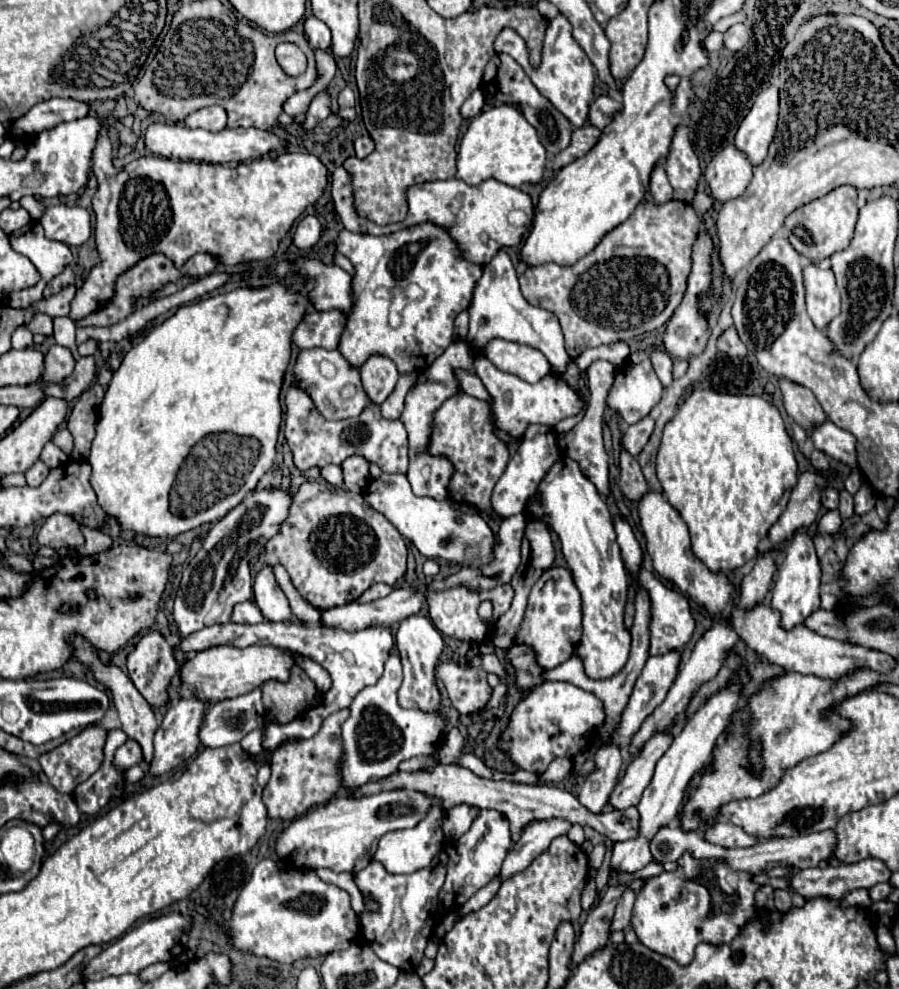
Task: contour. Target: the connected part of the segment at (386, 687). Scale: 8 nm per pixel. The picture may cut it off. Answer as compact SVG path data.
M391 654L385 662L385 672L379 678L377 684L367 686L361 690L353 702L351 702L351 716L343 724L343 762L341 762L341 784L345 788L357 788L373 778L385 778L385 774L393 774L397 770L401 760L407 760L411 756L431 756L439 744L445 740L445 726L447 716L443 710L437 712L425 712L425 710L405 710L397 704L397 690L401 686L401 660L397 654Z

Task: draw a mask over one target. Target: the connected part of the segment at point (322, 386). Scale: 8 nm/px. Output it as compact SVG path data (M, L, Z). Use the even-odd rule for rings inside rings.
M313 348L313 350L305 350L303 354L297 356L297 364L295 364L295 380L301 388L309 390L315 406L321 410L321 414L327 420L347 420L353 418L357 414L361 414L367 406L371 406L369 396L363 390L361 378L359 378L359 368L351 366L339 350L323 350L323 348ZM321 362L327 362L333 366L333 374L323 374L321 370ZM351 384L351 392L343 392L343 388Z

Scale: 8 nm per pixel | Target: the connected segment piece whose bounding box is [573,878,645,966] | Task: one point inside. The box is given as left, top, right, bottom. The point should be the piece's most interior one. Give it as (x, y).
(595, 933)

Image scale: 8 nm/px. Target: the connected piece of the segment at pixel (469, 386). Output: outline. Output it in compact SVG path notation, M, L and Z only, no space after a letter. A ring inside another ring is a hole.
M459 370L457 376L459 376L459 382L461 382L463 390L465 390L469 396L475 396L475 398L479 398L479 400L485 400L487 404L493 402L491 396L489 396L489 392L487 392L487 388L483 386L483 382L481 382L477 376L465 374L465 370Z

